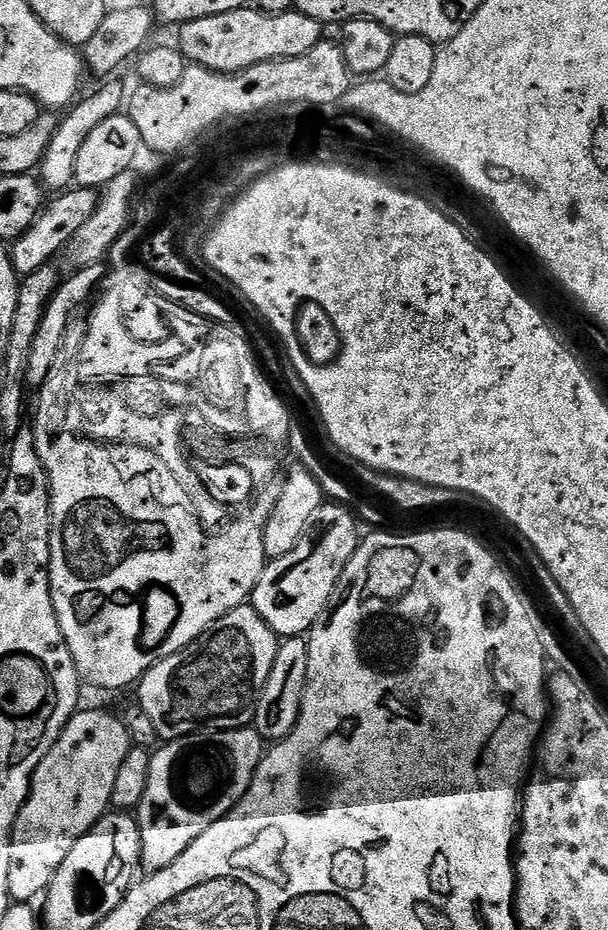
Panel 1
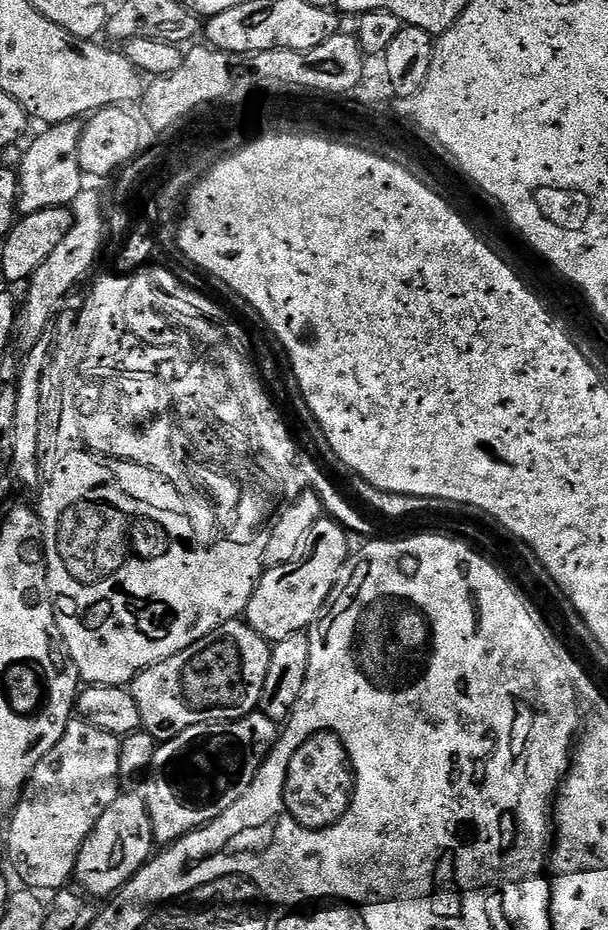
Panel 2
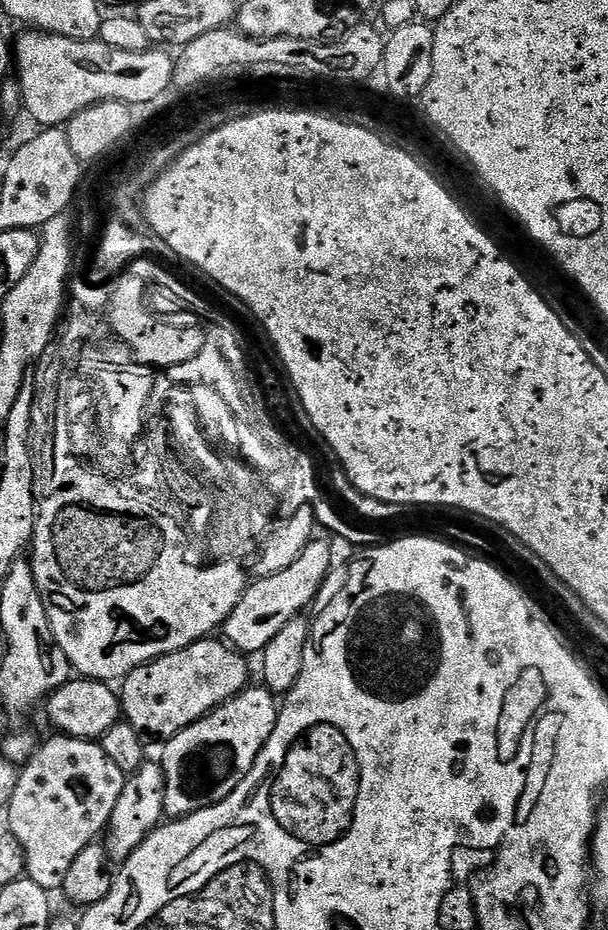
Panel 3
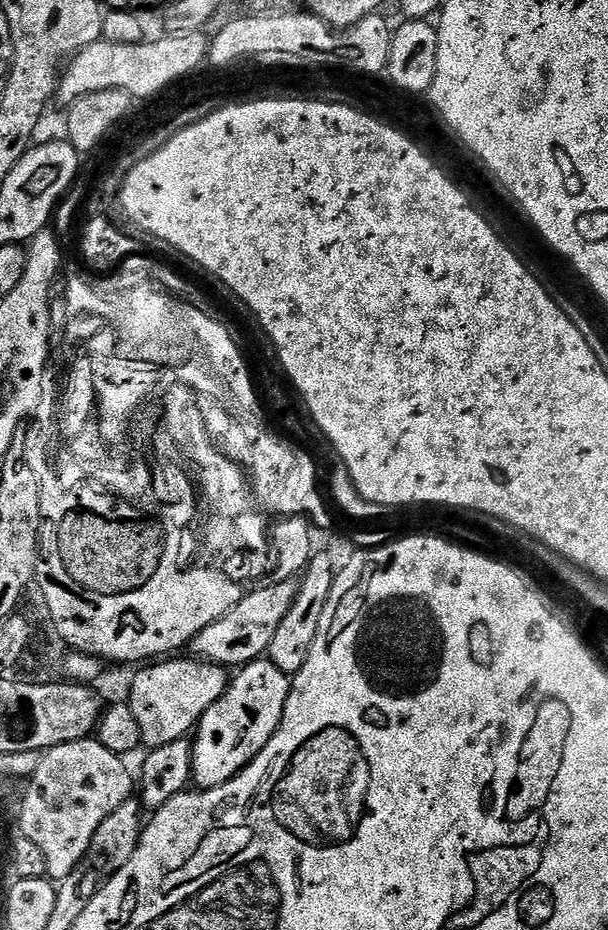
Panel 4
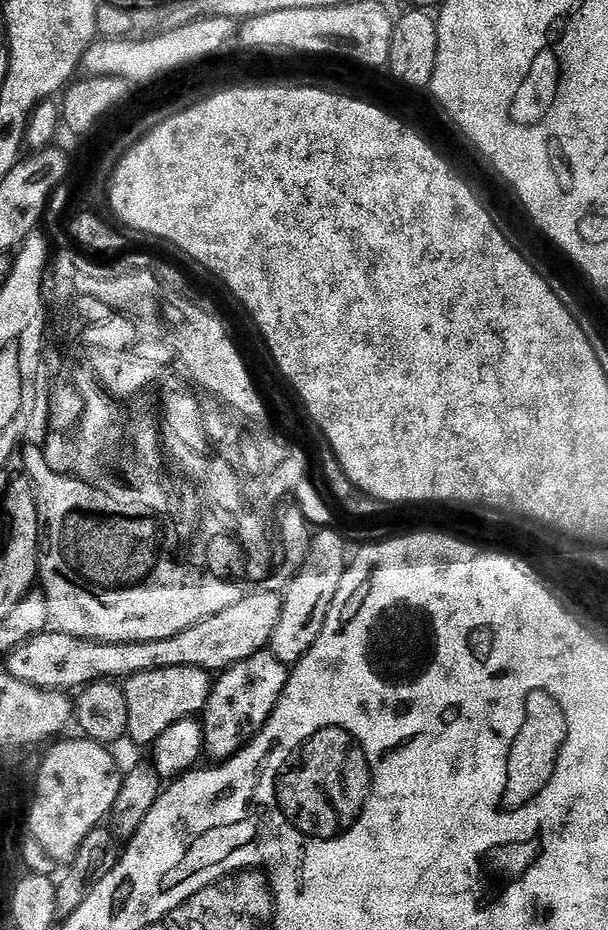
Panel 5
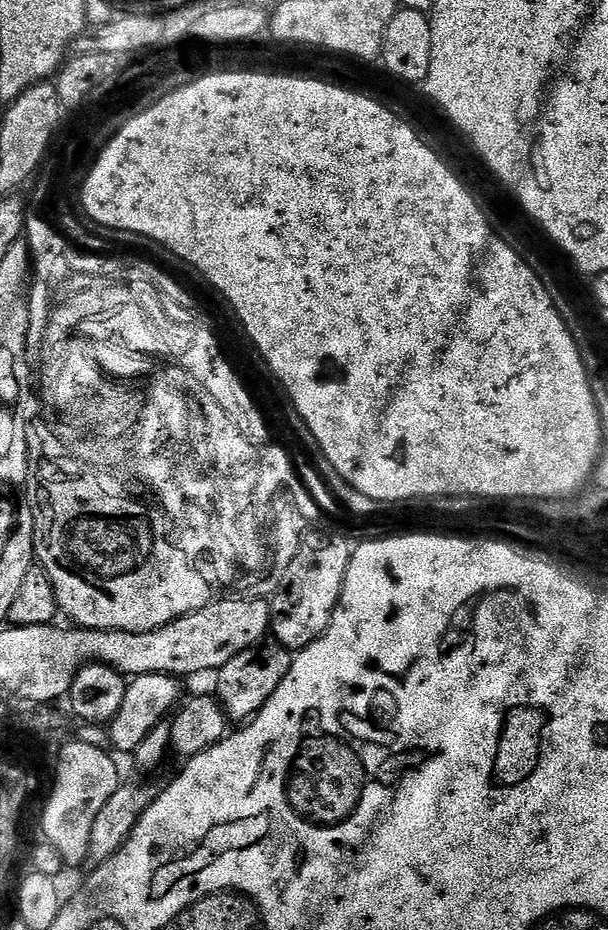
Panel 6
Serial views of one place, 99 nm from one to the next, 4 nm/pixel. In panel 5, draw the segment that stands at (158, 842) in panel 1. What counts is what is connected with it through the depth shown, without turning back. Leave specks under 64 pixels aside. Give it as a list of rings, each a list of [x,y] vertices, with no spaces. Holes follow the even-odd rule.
[[[271,650],[256,652],[250,658],[223,669],[215,677],[208,704],[202,713],[207,755],[220,756],[216,758],[235,756],[247,741],[255,738],[272,717],[289,675],[289,665],[283,664]]]

